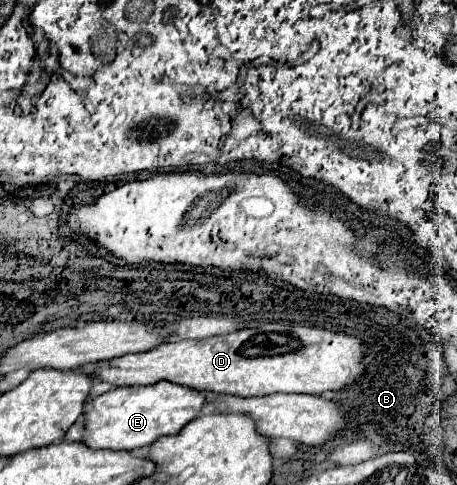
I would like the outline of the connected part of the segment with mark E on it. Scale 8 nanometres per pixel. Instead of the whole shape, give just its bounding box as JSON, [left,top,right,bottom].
[82,383,206,451]

